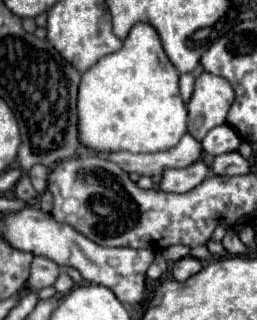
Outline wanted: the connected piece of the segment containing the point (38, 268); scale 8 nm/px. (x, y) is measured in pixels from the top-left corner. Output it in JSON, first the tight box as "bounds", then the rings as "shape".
{"bounds":[28,257,60,289],"shape":[[[34,257],[32,261],[32,279],[28,281],[28,289],[42,289],[54,285],[60,275],[60,267],[44,257]]]}

